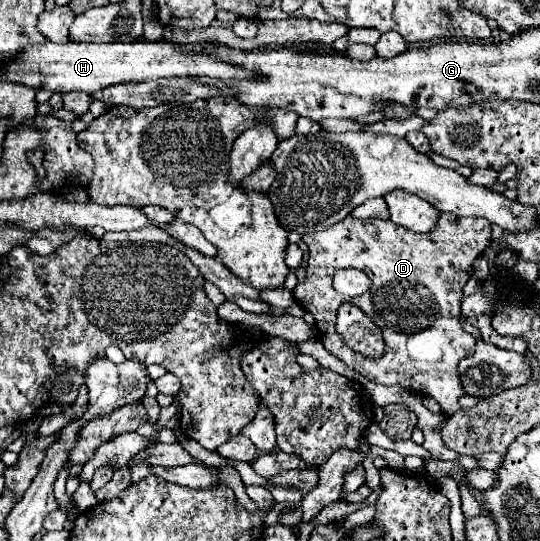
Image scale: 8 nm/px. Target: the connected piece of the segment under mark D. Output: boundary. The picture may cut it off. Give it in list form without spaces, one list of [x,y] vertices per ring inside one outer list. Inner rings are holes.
[[[439,213],[437,227],[429,233],[415,233],[401,225],[395,225],[393,221],[359,221],[351,215],[345,217],[341,223],[303,235],[303,243],[309,247],[309,261],[305,267],[305,281],[297,283],[293,295],[301,303],[303,309],[307,309],[315,317],[315,327],[319,331],[319,341],[323,347],[333,353],[337,359],[341,359],[345,365],[361,373],[373,383],[379,385],[401,385],[405,389],[417,391],[419,395],[431,395],[441,407],[445,415],[453,415],[459,409],[457,399],[463,395],[463,387],[457,375],[457,363],[463,357],[473,355],[475,351],[475,337],[467,333],[461,327],[459,315],[461,315],[461,289],[471,277],[471,265],[473,261],[483,253],[487,247],[487,241],[491,239],[491,223],[483,217],[457,217],[453,213]],[[337,267],[359,267],[363,269],[371,279],[375,279],[375,285],[363,293],[361,297],[345,297],[331,289],[331,275]],[[341,303],[355,303],[361,307],[377,327],[381,327],[387,343],[387,351],[381,359],[367,359],[367,357],[353,357],[353,351],[343,345],[335,331],[335,313]]]

